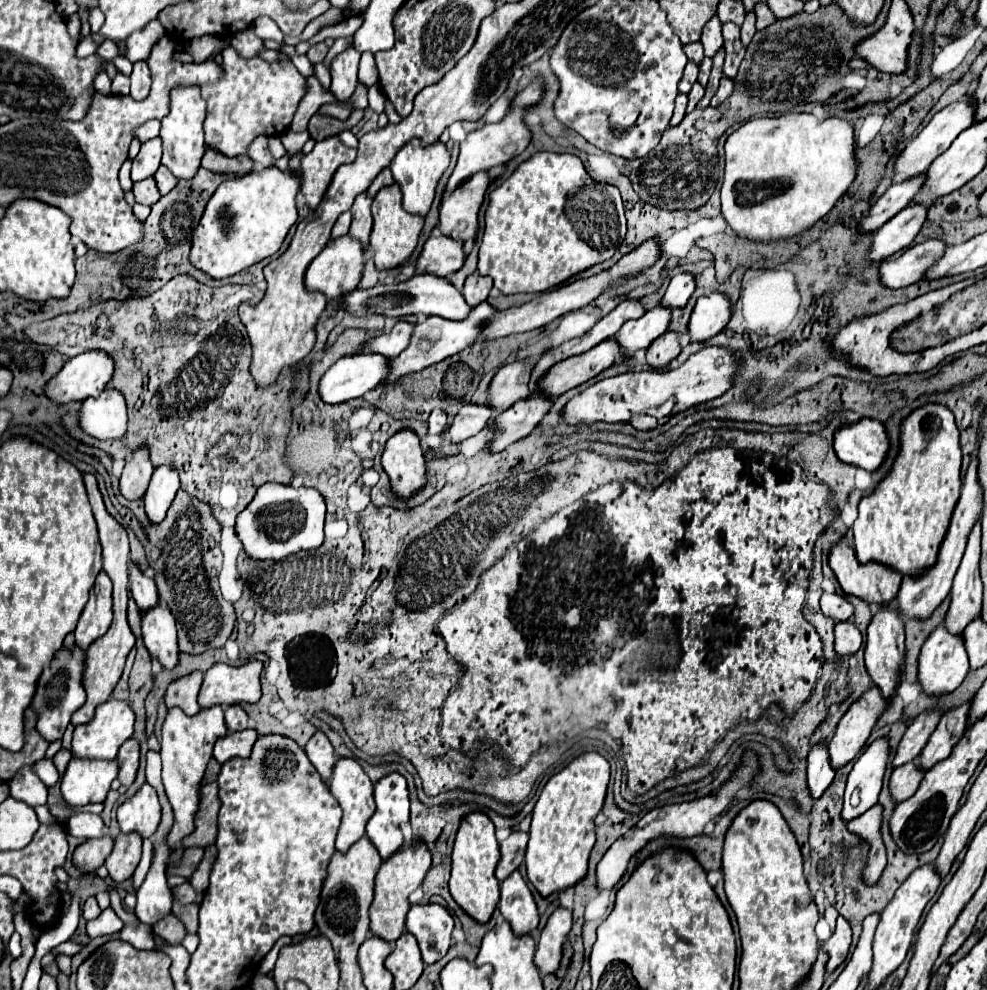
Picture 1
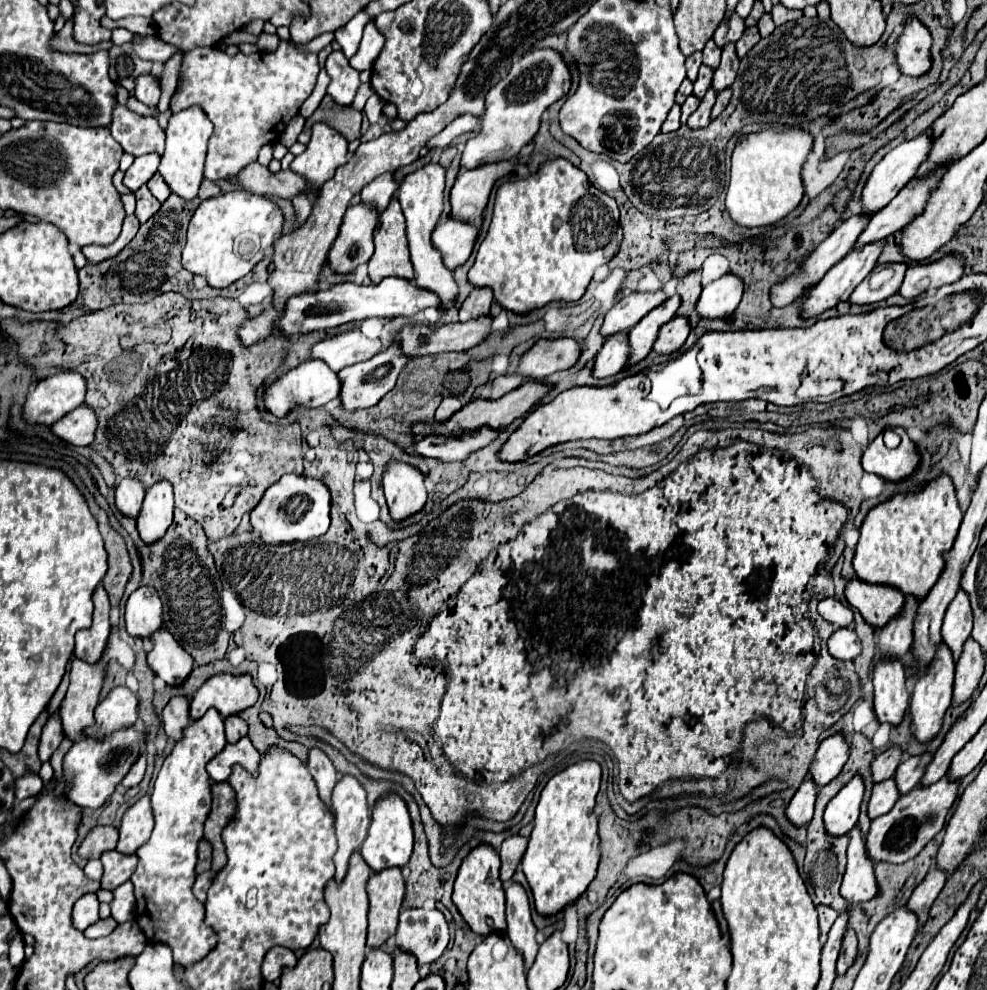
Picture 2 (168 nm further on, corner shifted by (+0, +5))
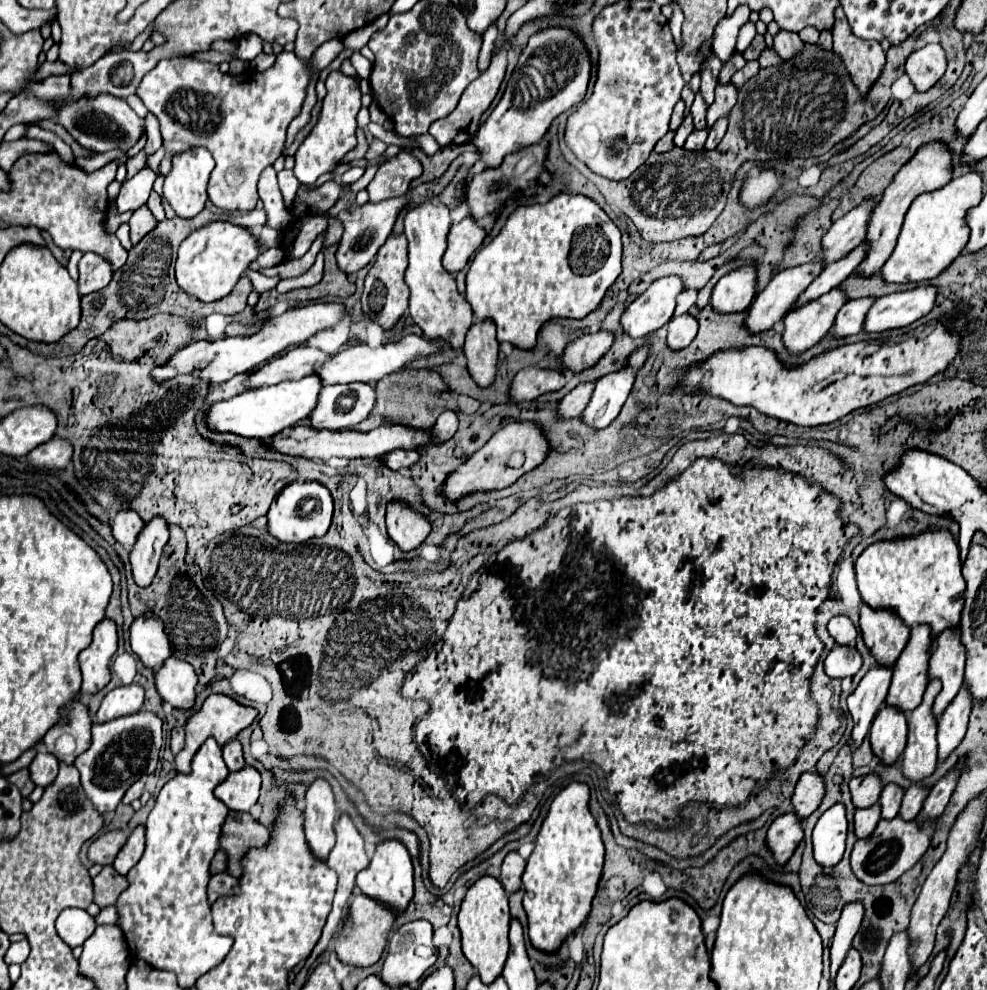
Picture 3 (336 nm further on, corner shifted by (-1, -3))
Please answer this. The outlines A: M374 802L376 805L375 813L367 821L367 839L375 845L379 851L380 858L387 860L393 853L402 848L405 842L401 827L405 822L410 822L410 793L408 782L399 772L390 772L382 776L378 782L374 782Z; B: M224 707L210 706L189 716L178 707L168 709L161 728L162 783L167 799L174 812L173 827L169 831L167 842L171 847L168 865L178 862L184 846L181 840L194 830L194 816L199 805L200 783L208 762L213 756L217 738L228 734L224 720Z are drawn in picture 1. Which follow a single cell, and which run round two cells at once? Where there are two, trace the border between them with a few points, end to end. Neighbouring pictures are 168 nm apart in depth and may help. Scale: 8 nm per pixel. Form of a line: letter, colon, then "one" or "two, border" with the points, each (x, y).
A: one
B: one

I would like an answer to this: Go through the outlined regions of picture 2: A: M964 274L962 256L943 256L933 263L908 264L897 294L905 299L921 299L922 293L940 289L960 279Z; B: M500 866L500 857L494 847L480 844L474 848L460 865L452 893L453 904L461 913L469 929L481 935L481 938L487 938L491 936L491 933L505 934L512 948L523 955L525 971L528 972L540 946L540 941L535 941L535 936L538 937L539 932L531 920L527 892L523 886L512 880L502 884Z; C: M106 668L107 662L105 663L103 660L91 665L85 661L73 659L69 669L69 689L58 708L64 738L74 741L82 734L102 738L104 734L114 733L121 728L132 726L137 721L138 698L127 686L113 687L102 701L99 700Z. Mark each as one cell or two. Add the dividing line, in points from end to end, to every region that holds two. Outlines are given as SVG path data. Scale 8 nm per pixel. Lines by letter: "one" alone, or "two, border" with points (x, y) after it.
A: one
B: two, border (504, 884), (506, 924), (504, 933)
C: two, border (100, 701), (94, 707), (93, 722), (84, 733)

